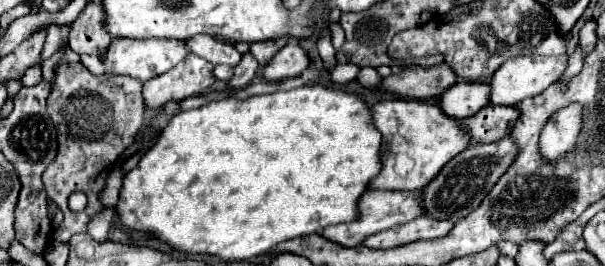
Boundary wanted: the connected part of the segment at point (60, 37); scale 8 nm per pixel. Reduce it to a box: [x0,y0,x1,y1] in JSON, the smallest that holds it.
[42,24,70,60]

